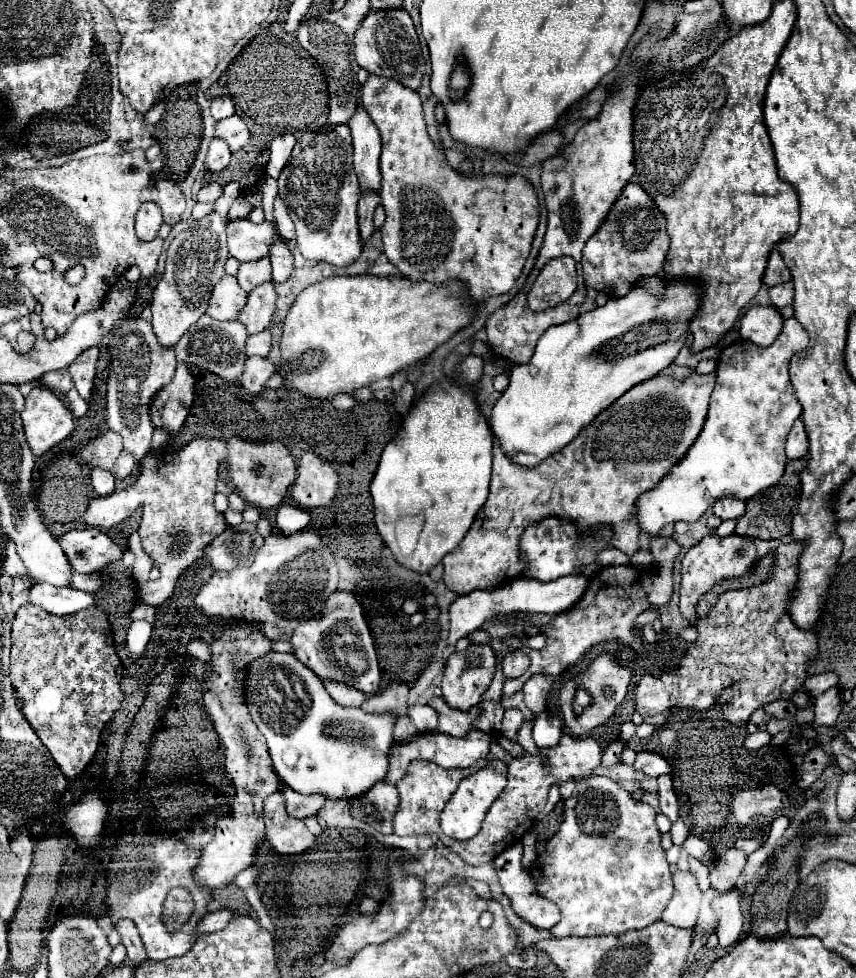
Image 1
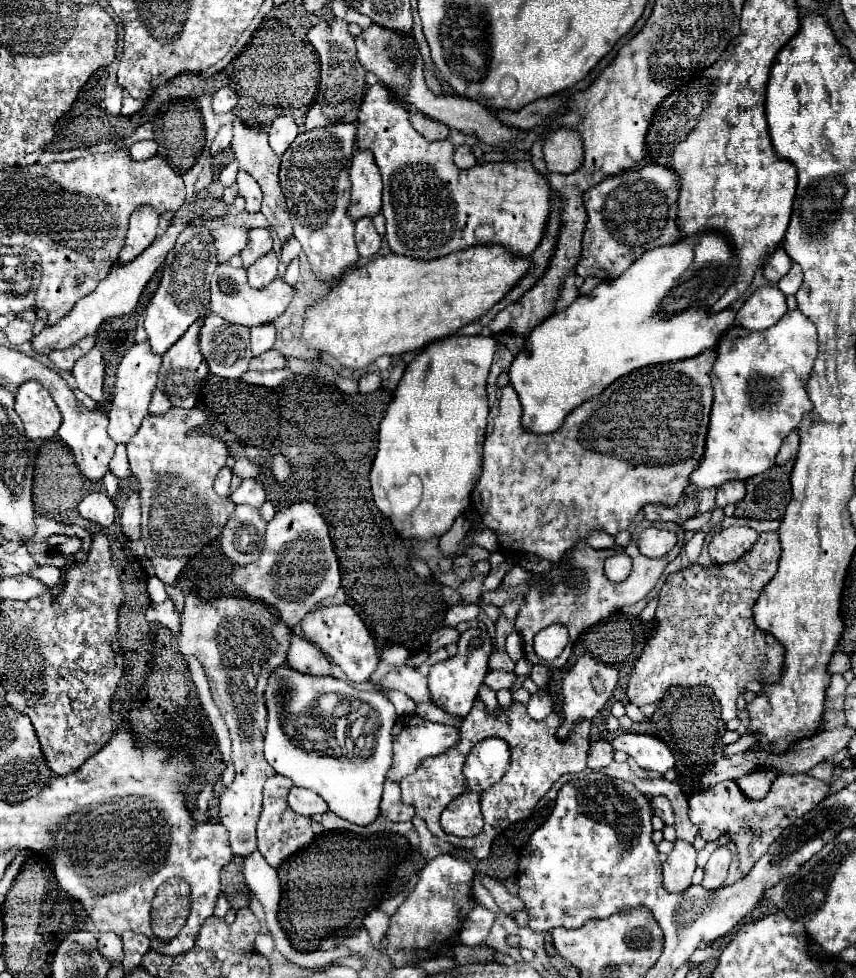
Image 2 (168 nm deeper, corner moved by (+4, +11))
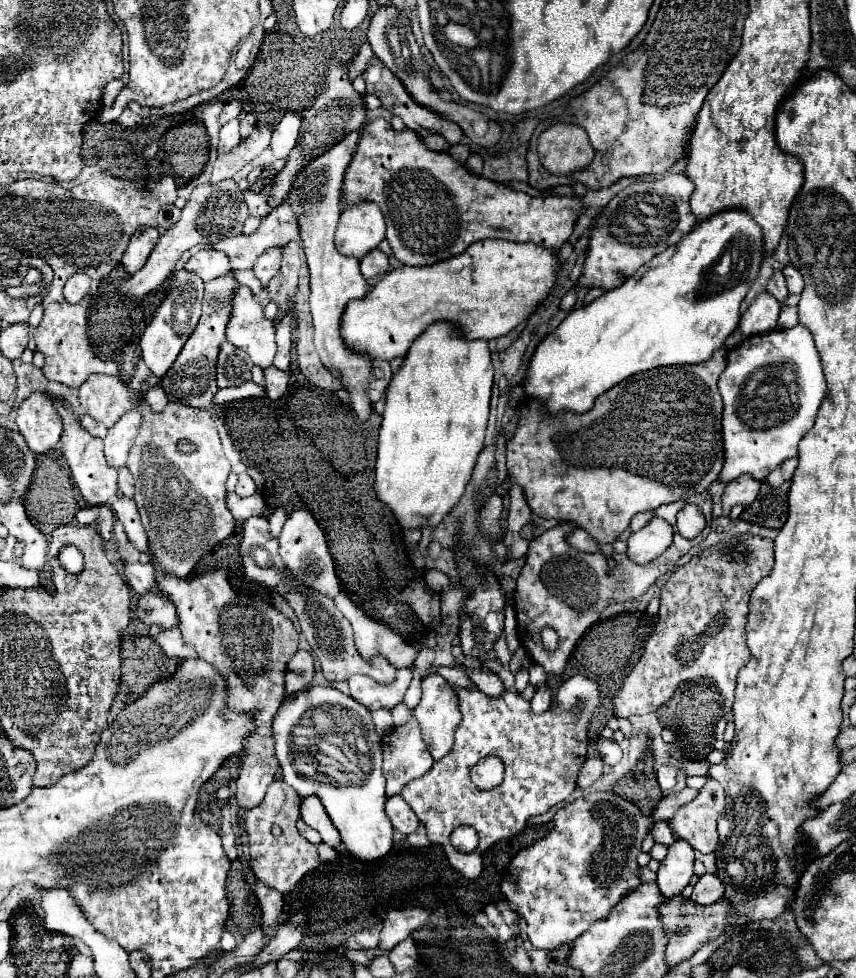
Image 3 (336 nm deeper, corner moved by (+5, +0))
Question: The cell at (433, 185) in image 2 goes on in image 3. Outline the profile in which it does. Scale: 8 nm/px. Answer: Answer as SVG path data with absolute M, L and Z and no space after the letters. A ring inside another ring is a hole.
M378 117L378 119L372 119L368 121L362 131L360 131L360 141L358 141L358 147L356 147L356 153L348 165L348 171L344 175L344 205L352 205L352 203L358 203L362 199L370 199L374 203L380 205L384 217L386 217L386 239L392 247L392 255L402 263L402 265L434 265L434 263L440 263L440 261L446 261L454 255L460 255L462 251L466 251L472 243L476 241L482 241L482 239L508 239L508 241L516 241L516 243L534 243L534 245L540 245L540 247L546 247L548 251L560 251L562 245L570 239L572 235L572 225L576 223L580 211L582 211L582 203L578 197L532 197L528 193L522 193L522 191L516 191L512 187L508 187L506 183L496 183L496 181L490 181L490 179L484 179L484 177L478 177L470 171L464 169L464 165L458 165L448 153L444 151L430 151L422 145L422 141L414 135L414 133L398 133L396 129L392 129L390 121L386 121L384 117Z

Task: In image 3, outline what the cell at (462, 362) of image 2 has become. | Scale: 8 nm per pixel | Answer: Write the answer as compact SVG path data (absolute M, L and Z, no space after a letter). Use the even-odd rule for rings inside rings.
M446 323L430 325L418 337L418 341L412 343L408 355L404 357L402 369L392 377L388 385L386 407L382 413L382 427L378 435L374 483L376 497L392 509L402 529L436 527L462 499L476 467L478 455L484 447L492 377L494 369L488 343L462 339L460 333Z

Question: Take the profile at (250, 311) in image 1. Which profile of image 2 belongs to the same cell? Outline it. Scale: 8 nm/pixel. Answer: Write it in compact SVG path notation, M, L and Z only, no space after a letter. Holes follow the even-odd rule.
M269 252L269 254L261 256L255 264L251 264L247 268L247 272L249 272L249 284L253 288L267 286L277 276L277 264L279 264L279 258L277 258L275 252Z

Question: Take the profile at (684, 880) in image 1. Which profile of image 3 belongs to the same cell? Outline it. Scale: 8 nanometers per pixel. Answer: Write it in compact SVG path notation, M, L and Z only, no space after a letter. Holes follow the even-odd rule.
M674 841L658 869L658 887L666 899L682 893L694 875L694 849L686 841Z

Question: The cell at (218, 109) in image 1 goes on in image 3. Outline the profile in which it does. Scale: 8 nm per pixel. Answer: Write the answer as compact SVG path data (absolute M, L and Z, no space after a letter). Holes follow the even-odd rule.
M230 101L230 103L224 105L224 109L222 109L222 113L220 113L220 123L224 125L224 123L228 123L230 119L240 117L240 113L242 113L242 101Z

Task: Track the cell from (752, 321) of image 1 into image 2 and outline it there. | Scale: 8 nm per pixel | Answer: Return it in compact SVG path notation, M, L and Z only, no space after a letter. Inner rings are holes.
M777 286L755 290L737 312L737 324L747 330L765 330L777 324L787 312L785 294Z

